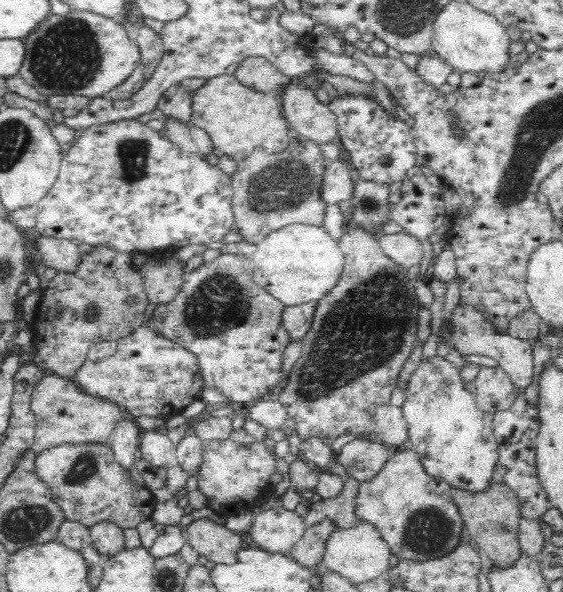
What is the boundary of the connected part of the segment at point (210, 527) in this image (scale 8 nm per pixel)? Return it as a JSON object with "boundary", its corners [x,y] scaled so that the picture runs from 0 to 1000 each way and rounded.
{"boundary":[[[346,877],[327,894],[336,922],[380,951],[410,953],[428,926],[428,902],[375,877]]]}

